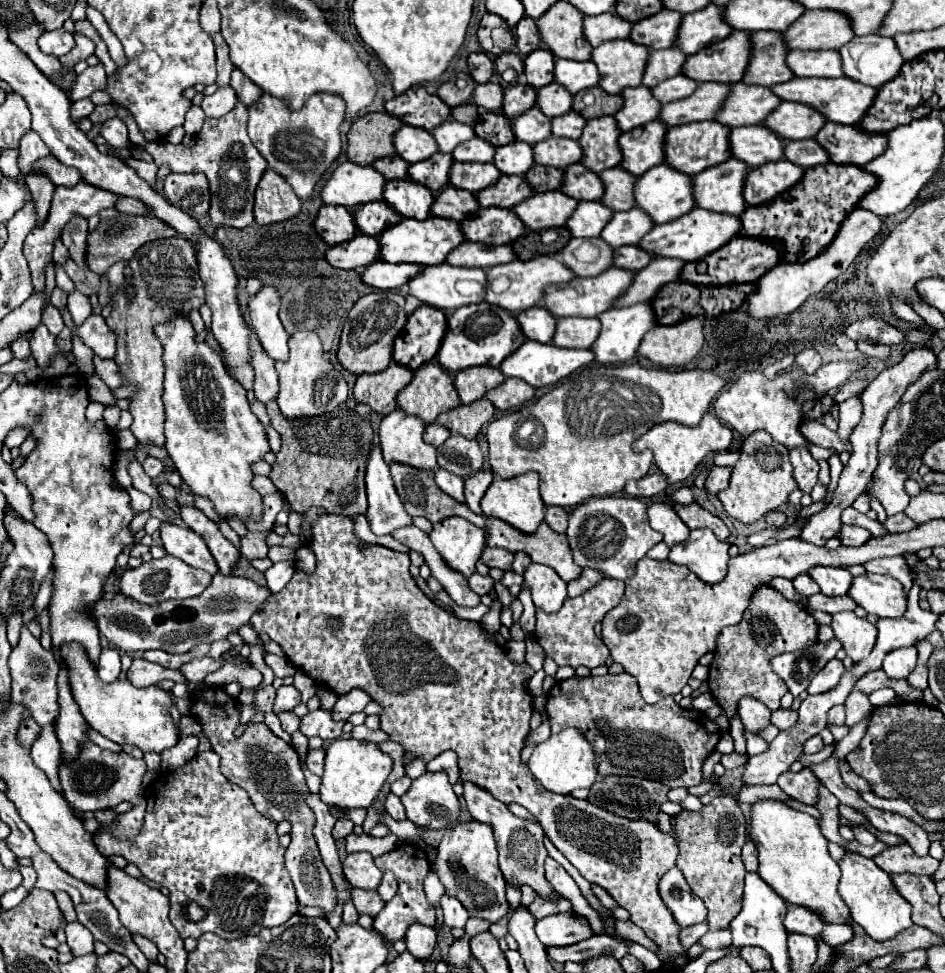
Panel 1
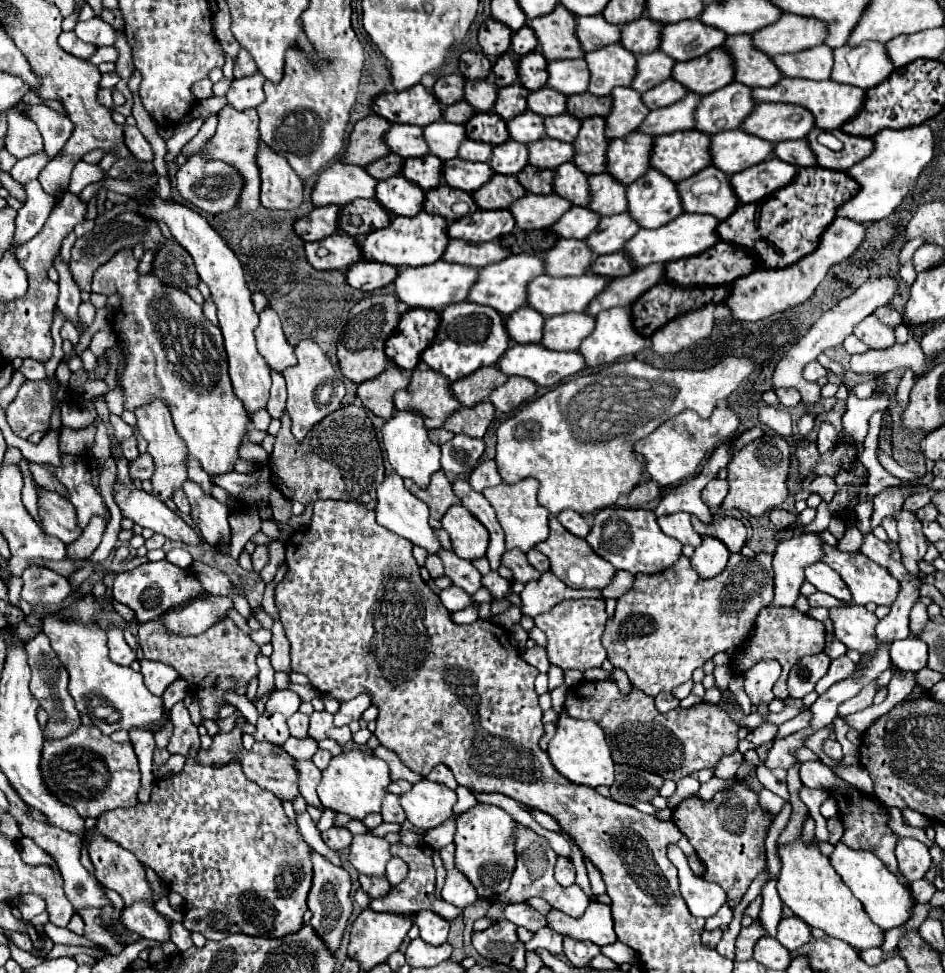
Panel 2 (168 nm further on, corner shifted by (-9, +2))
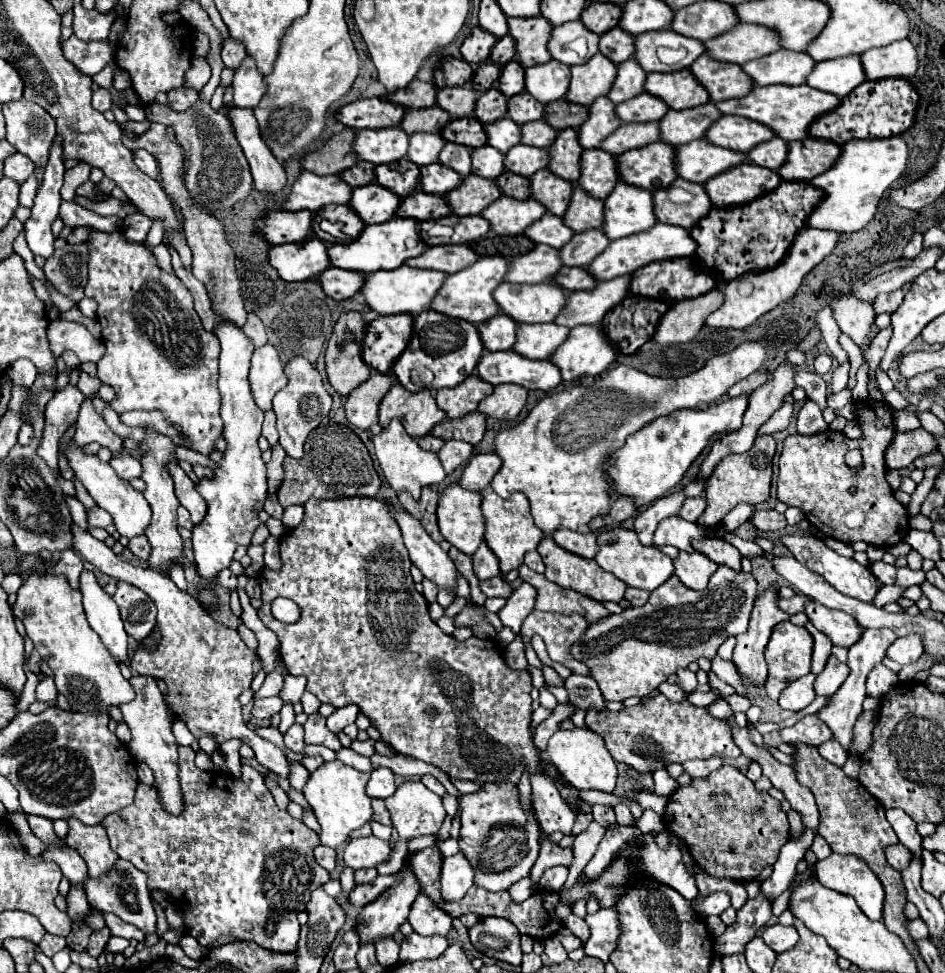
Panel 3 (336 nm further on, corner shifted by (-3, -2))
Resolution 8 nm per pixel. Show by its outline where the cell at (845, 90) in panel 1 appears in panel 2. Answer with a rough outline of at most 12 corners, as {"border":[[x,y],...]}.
{"border":[[783,77],[753,89],[757,103],[795,103],[831,131],[851,121],[865,91]]}

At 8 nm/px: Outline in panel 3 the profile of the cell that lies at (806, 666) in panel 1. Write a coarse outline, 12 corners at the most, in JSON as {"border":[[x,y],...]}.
{"border":[[815,675],[793,681],[779,697],[779,705],[801,711],[815,699]]}

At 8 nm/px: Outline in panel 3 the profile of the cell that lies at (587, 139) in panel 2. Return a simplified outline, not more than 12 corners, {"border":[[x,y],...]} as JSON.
{"border":[[563,129],[549,147],[547,169],[575,183],[581,151],[575,129]]}

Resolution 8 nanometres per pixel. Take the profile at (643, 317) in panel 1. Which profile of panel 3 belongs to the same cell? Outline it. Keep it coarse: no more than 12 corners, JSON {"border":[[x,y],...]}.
{"border":[[599,325],[569,331],[549,361],[563,381],[603,373],[615,349]]}

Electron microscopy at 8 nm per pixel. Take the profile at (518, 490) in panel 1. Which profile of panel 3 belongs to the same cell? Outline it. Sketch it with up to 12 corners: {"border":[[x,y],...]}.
{"border":[[483,491],[485,543],[501,575],[517,569],[537,549],[527,497],[501,499]]}

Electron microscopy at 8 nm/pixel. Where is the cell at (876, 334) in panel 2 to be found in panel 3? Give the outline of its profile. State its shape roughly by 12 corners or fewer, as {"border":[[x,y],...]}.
{"border":[[843,293],[831,301],[839,329],[863,345],[873,305]]}

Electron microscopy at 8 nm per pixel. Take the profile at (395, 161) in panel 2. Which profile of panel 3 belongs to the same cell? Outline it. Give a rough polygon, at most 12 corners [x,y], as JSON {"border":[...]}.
{"border":[[357,161],[339,173],[349,187],[363,187],[375,181],[375,165]]}

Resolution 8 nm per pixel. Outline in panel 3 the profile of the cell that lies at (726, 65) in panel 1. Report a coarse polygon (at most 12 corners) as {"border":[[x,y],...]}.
{"border":[[689,69],[651,73],[645,93],[681,111],[705,105]]}

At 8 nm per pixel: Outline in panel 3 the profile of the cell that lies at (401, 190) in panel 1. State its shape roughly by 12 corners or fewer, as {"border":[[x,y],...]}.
{"border":[[377,183],[353,189],[349,207],[365,225],[395,217],[399,197]]}

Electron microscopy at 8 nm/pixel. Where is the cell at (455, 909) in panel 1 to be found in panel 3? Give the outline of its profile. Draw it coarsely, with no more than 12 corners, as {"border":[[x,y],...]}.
{"border":[[459,851],[443,861],[441,893],[459,901],[473,885],[473,869]]}

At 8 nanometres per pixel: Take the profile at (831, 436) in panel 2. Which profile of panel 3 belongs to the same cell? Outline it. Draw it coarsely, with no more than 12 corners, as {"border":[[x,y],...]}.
{"border":[[795,373],[795,385],[825,405],[825,381],[817,373]]}

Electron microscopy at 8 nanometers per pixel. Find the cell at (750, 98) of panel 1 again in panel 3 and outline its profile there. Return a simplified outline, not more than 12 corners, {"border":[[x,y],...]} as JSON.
{"border":[[713,101],[659,121],[659,141],[683,145],[701,139],[721,113]]}

